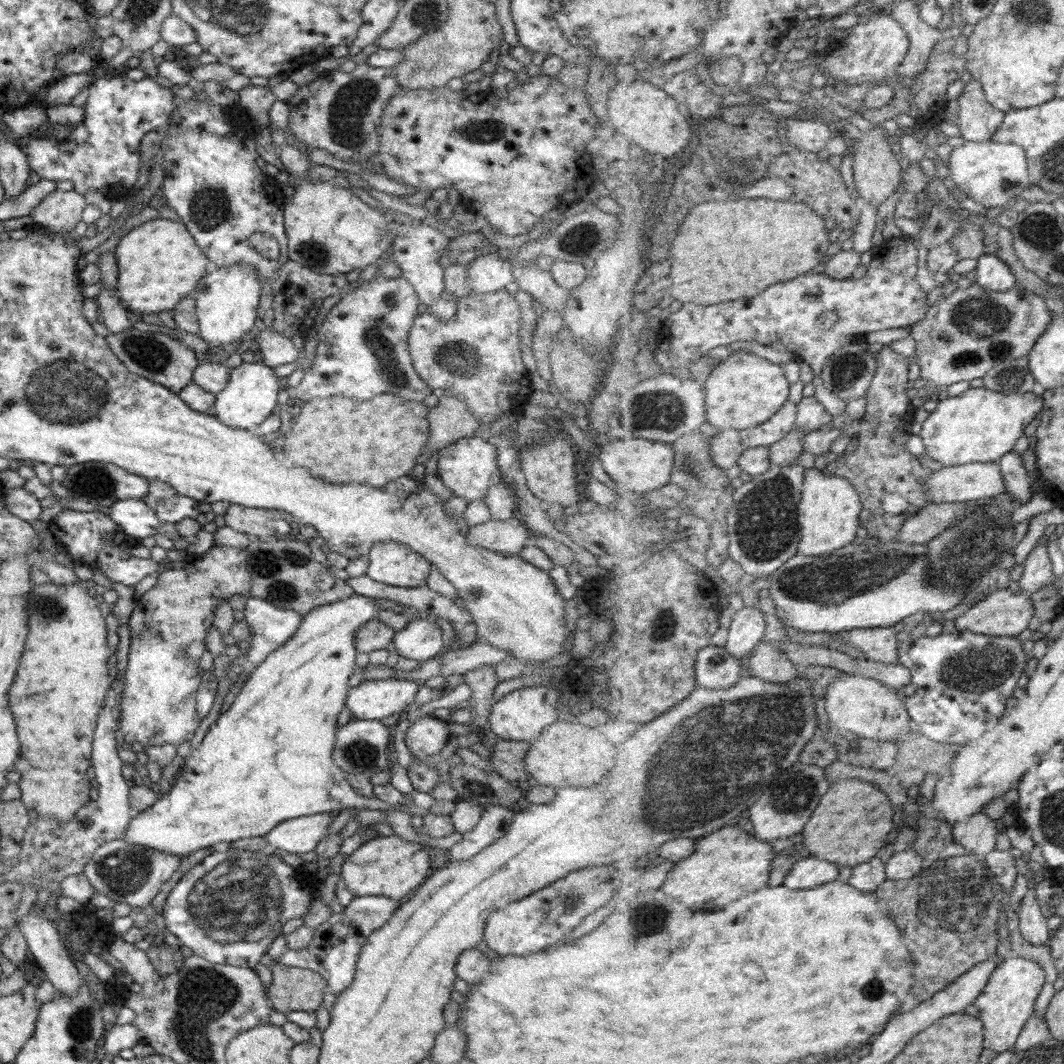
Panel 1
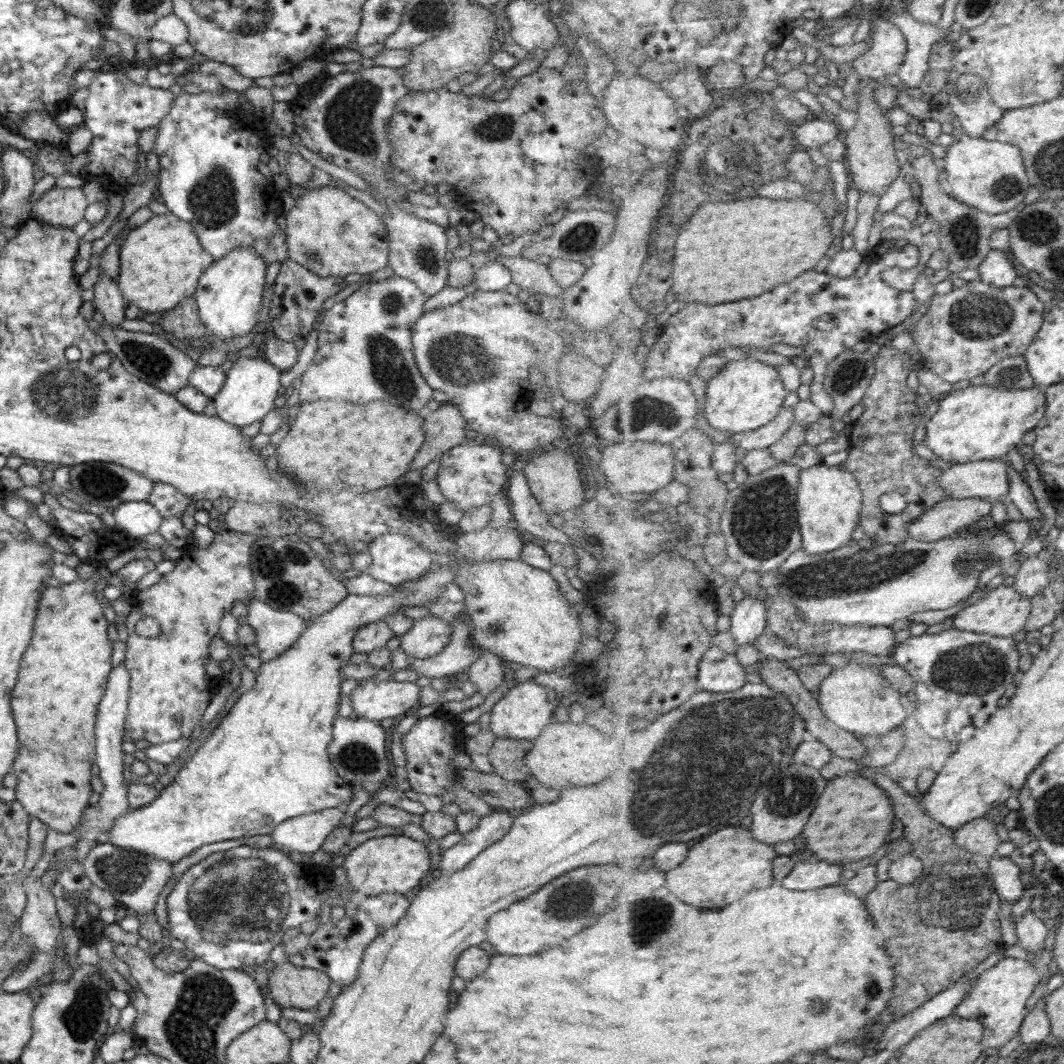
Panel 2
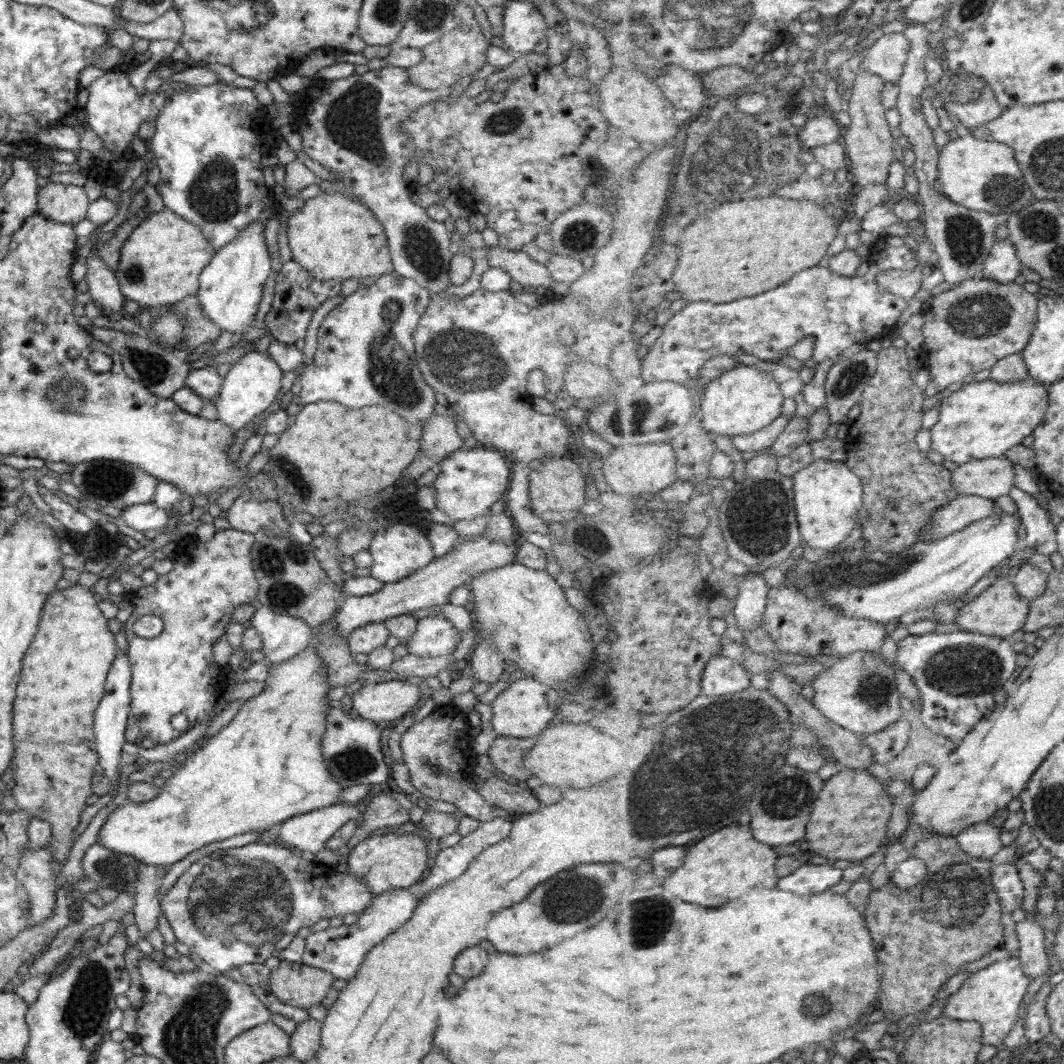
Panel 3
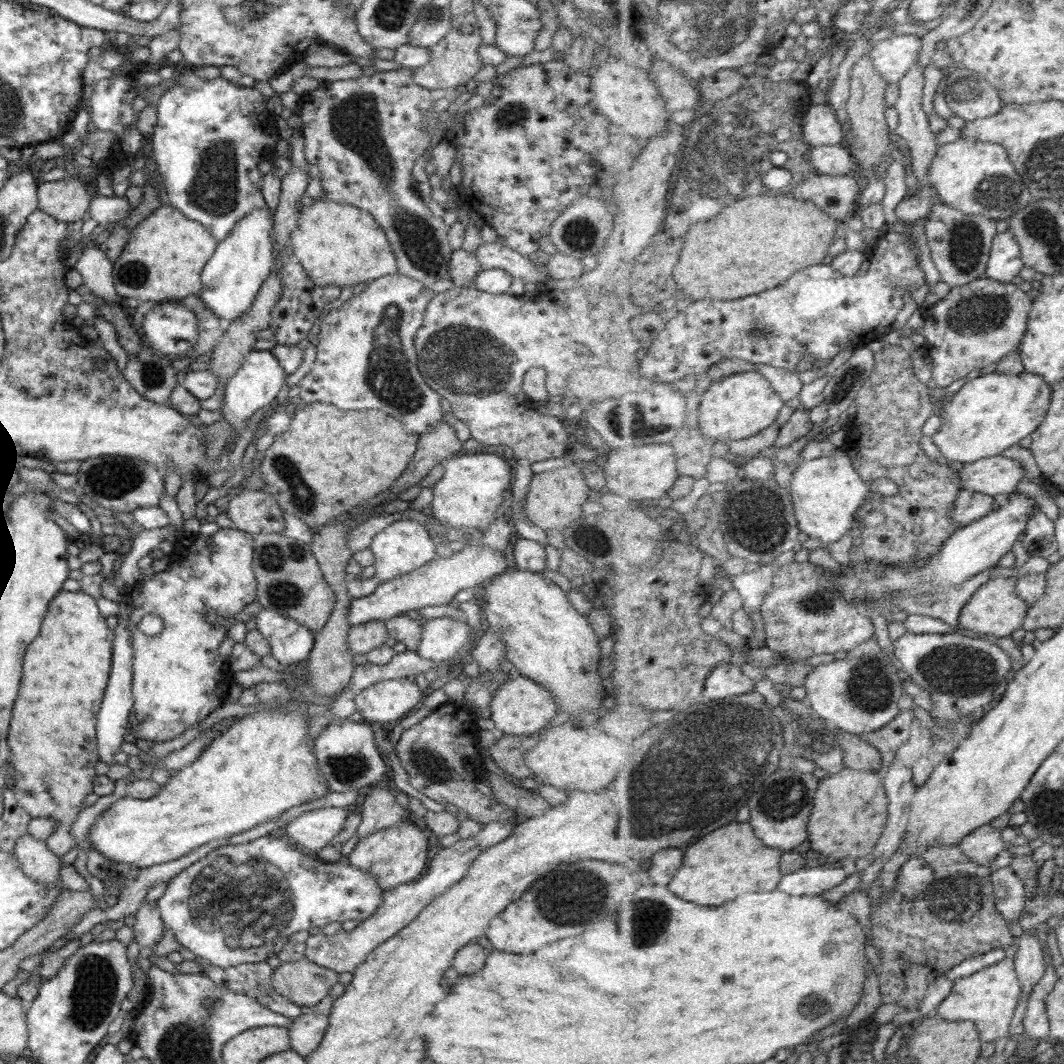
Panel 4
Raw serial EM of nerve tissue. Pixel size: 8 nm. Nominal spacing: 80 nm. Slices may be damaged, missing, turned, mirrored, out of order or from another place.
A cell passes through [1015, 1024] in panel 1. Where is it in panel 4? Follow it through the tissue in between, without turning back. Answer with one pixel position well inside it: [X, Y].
[989, 998]

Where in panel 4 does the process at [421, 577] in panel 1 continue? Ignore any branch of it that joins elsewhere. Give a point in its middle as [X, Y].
[404, 546]

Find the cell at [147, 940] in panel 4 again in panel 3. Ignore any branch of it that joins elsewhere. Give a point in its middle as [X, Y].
[107, 870]

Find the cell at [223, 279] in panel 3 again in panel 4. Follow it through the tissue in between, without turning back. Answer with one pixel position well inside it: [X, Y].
[230, 280]

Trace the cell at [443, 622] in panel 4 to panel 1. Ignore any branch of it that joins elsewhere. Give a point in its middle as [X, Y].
[420, 640]

